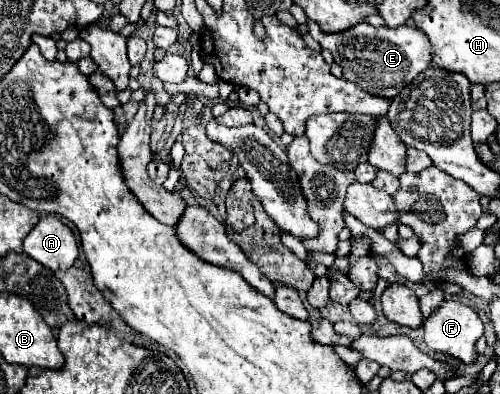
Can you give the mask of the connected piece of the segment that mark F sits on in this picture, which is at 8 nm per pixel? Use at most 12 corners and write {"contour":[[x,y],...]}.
{"contour":[[454,300],[424,322],[430,350],[478,362],[484,324]]}

